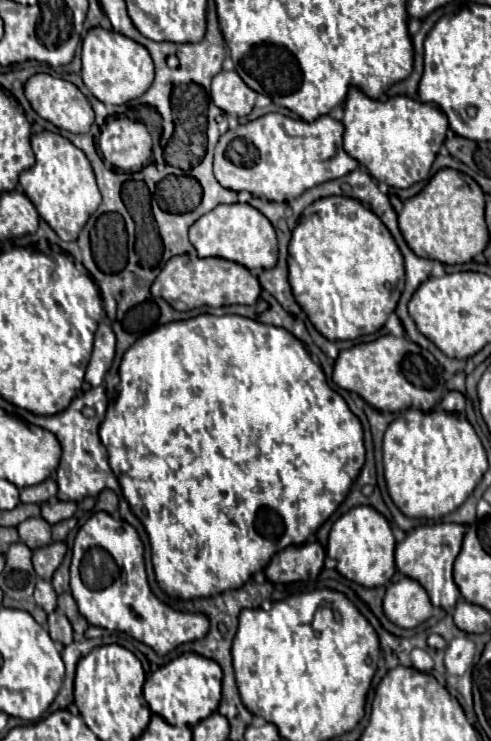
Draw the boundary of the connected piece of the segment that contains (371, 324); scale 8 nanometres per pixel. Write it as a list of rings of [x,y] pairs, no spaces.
[[[323,197],[305,207],[289,241],[287,265],[295,301],[329,341],[345,341],[379,331],[397,305],[397,297],[389,285],[399,285],[405,277],[403,255],[393,235],[371,209],[353,197]]]

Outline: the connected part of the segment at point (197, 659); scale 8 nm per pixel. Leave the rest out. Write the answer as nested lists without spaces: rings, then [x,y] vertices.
[[[185,653],[159,667],[145,681],[143,695],[149,703],[149,709],[171,725],[195,725],[203,717],[209,717],[213,711],[217,711],[221,699],[221,667],[213,659],[201,657],[197,653]]]

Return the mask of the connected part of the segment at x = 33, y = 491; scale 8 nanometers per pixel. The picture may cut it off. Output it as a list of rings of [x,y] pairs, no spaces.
[[[45,479],[45,481],[39,483],[39,485],[21,489],[21,501],[23,501],[23,503],[37,503],[37,505],[41,505],[43,501],[53,499],[55,493],[57,493],[57,483],[55,483],[55,479]]]

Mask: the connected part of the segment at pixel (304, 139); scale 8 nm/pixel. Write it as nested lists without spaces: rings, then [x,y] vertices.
[[[267,113],[221,135],[215,147],[213,171],[217,181],[227,189],[249,191],[271,201],[291,201],[323,181],[347,175],[357,165],[343,149],[341,121],[323,115],[307,123],[281,113]]]

